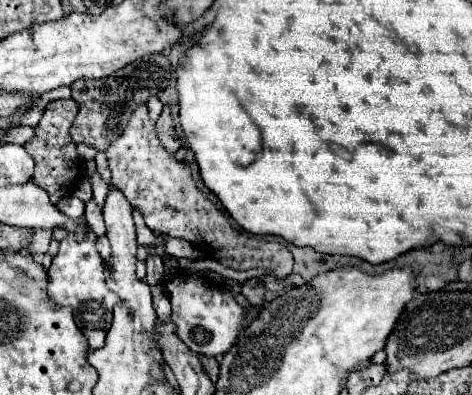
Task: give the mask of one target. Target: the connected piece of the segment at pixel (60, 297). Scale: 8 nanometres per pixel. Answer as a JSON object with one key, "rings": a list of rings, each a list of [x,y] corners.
{"rings":[[[87,232],[83,242],[77,242],[73,234],[69,234],[59,244],[59,254],[53,258],[53,264],[47,272],[49,276],[49,298],[57,306],[71,306],[75,322],[79,330],[85,334],[89,348],[101,348],[105,344],[107,330],[111,328],[113,306],[121,302],[121,298],[105,288],[105,274],[103,274],[103,260],[95,250],[97,236]]]}

